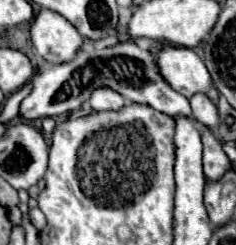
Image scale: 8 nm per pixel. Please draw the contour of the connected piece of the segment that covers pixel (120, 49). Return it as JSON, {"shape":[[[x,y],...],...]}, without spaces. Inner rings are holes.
{"shape":[[[117,43],[117,45],[97,45],[91,51],[79,51],[75,59],[59,63],[59,65],[49,65],[43,73],[37,73],[33,77],[33,91],[23,99],[19,115],[27,121],[43,119],[43,117],[57,117],[61,113],[77,111],[85,101],[89,101],[91,93],[99,87],[109,87],[117,91],[119,95],[131,99],[133,103],[149,105],[165,115],[185,115],[191,117],[191,107],[189,99],[177,93],[159,73],[157,67],[157,57],[131,43]]]}

